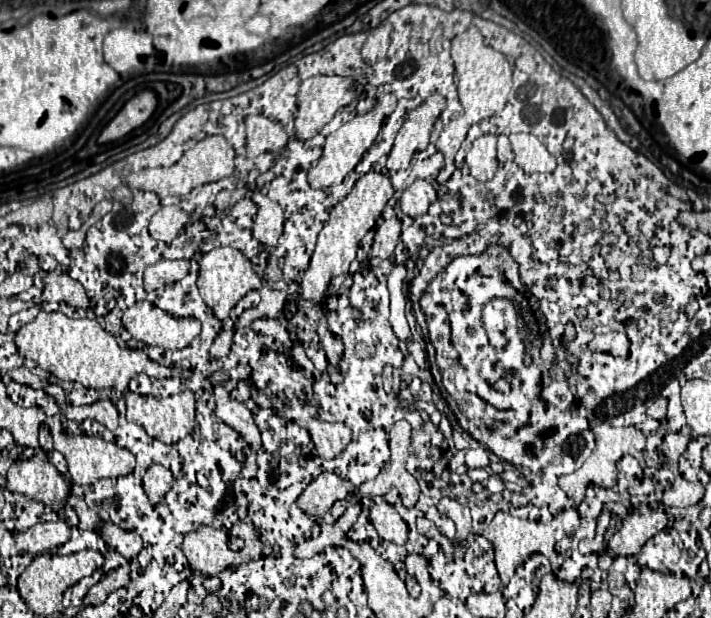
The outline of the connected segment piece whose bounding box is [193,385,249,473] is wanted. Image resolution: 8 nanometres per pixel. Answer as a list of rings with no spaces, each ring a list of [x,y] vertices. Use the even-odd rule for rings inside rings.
[[[205,385],[205,391],[195,397],[197,407],[197,423],[193,429],[193,437],[205,437],[205,441],[213,441],[213,449],[217,449],[217,457],[221,457],[221,465],[227,469],[243,469],[243,465],[229,465],[229,461],[237,461],[237,457],[229,457],[233,449],[249,449],[249,443],[243,439],[241,433],[231,429],[229,425],[221,423],[215,415],[215,397],[211,387]],[[233,445],[233,449],[229,449]]]

